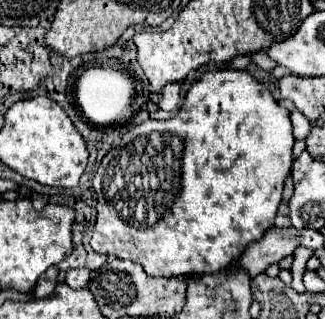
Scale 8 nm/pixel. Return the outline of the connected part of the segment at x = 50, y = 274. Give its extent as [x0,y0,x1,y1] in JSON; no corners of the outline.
[33,266,59,298]

